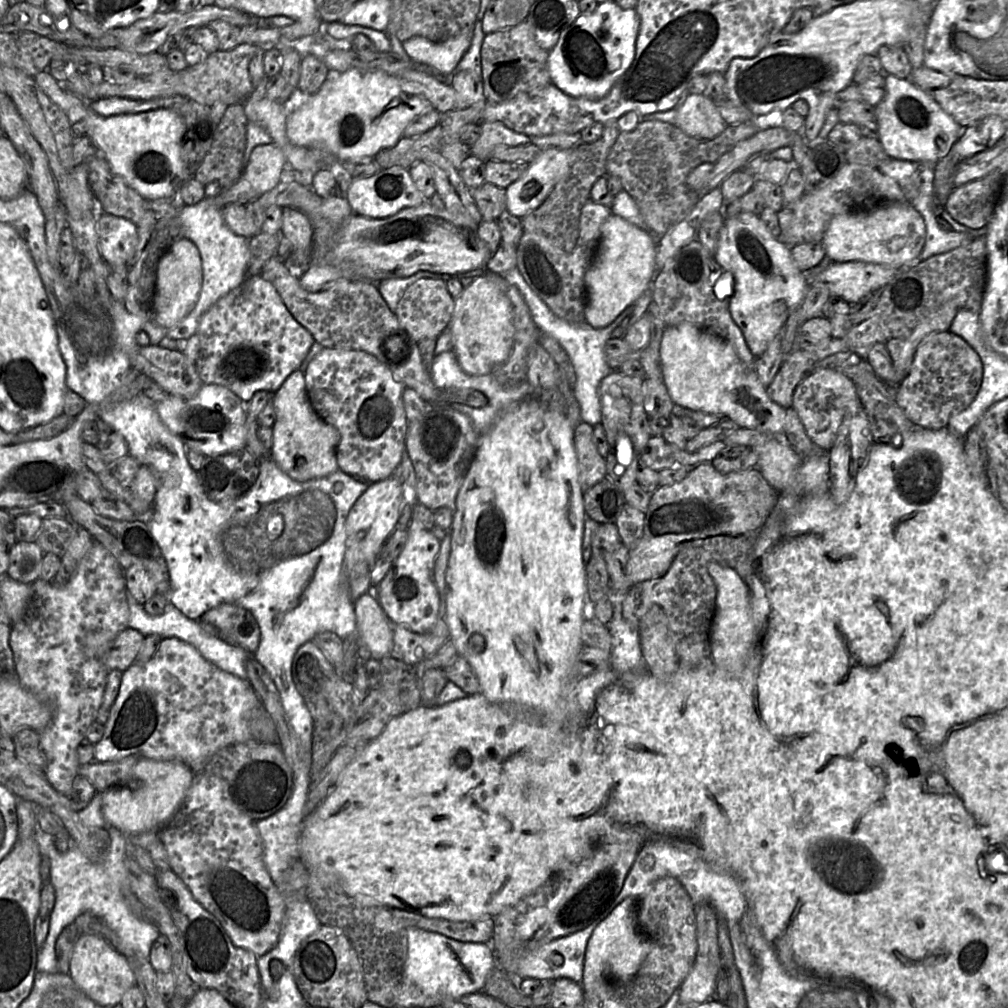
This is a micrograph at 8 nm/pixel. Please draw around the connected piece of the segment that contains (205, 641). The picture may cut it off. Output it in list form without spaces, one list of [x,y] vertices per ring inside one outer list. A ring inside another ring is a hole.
[[[128,591],[127,600],[129,606],[128,625],[134,630],[137,630],[145,637],[151,634],[157,634],[162,638],[178,638],[192,645],[206,660],[221,670],[231,673],[243,680],[247,680],[245,668],[246,660],[253,654],[248,653],[236,644],[222,640],[217,633],[214,633],[215,627],[211,624],[201,623],[198,620],[190,619],[171,602],[168,603],[161,615],[151,616],[145,611],[144,605],[139,604]]]

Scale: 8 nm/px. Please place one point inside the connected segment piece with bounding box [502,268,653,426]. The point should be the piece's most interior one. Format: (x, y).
(584, 345)

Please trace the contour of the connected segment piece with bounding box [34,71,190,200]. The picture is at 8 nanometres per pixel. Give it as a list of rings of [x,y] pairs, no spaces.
[[[44,71],[34,76],[35,82],[41,90],[66,114],[70,123],[83,121],[87,125],[89,136],[109,164],[111,171],[123,178],[126,183],[146,200],[170,198],[176,194],[181,185],[190,178],[189,169],[182,158],[182,145],[187,131],[184,119],[176,112],[169,109],[157,109],[137,114],[124,114],[103,116],[94,112],[89,102],[81,97],[67,92],[56,82],[49,71]]]

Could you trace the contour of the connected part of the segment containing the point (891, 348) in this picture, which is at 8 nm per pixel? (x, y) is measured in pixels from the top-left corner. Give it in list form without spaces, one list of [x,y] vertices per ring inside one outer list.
[[[981,236],[967,245],[960,246],[946,253],[934,255],[923,261],[918,261],[900,272],[881,291],[872,294],[875,295],[875,307],[870,317],[853,326],[843,338],[832,338],[817,349],[828,348],[828,351],[854,353],[866,358],[869,350],[876,343],[882,343],[892,357],[901,379],[909,372],[916,350],[925,337],[932,333],[949,332],[955,315],[961,309],[980,313],[986,282],[987,247],[985,236]]]

